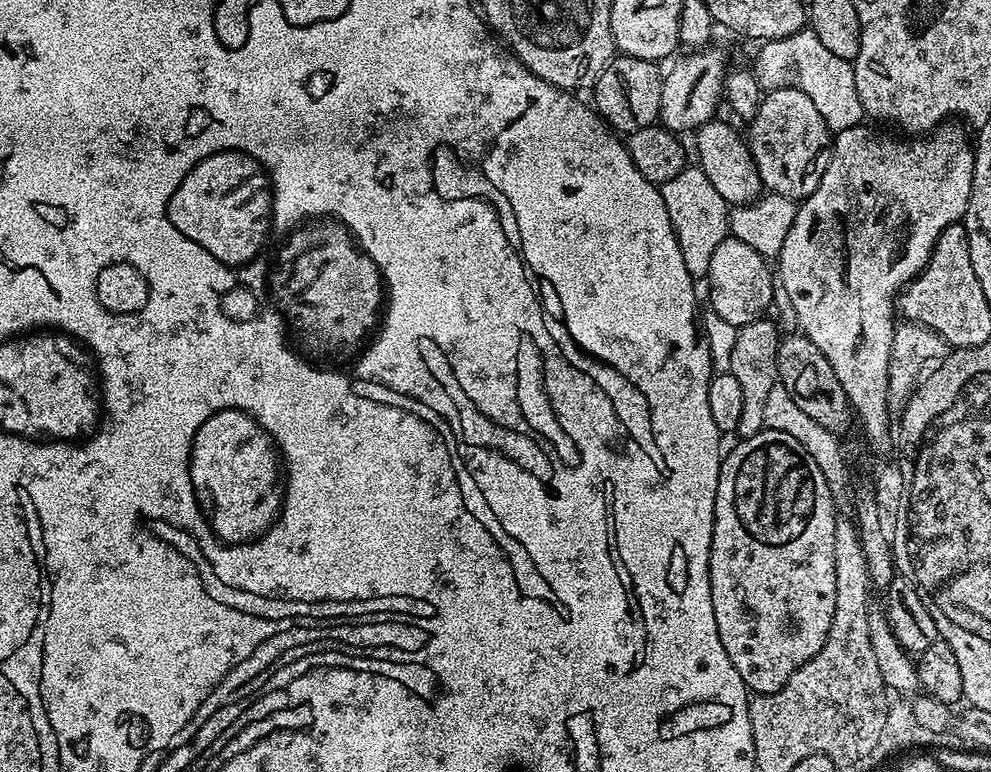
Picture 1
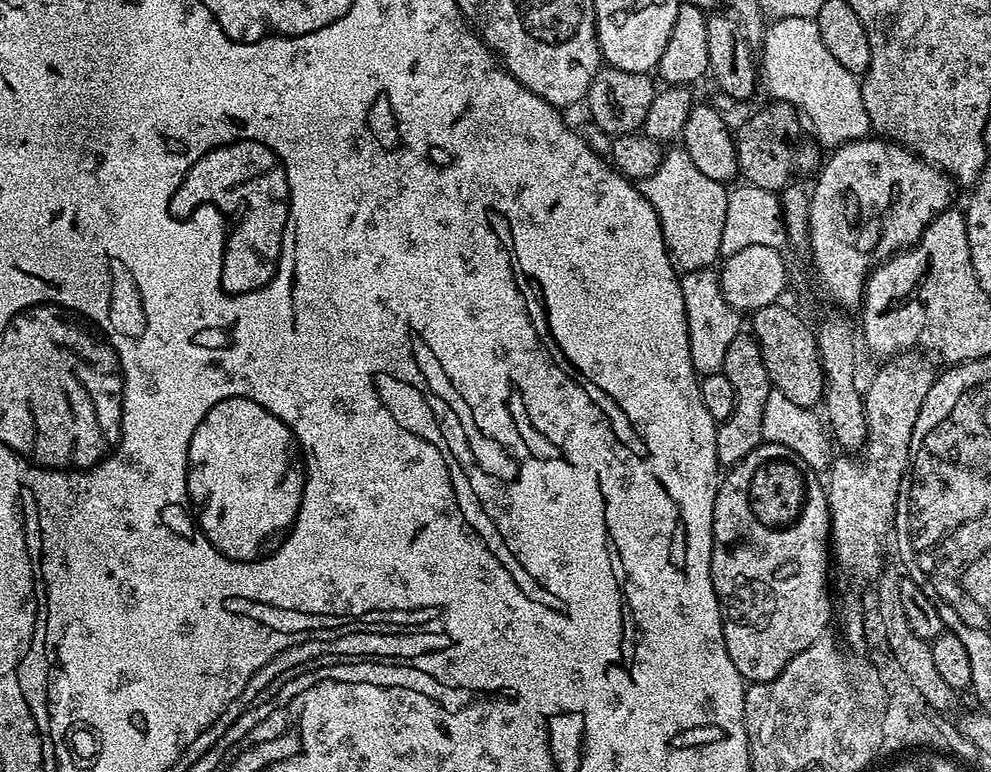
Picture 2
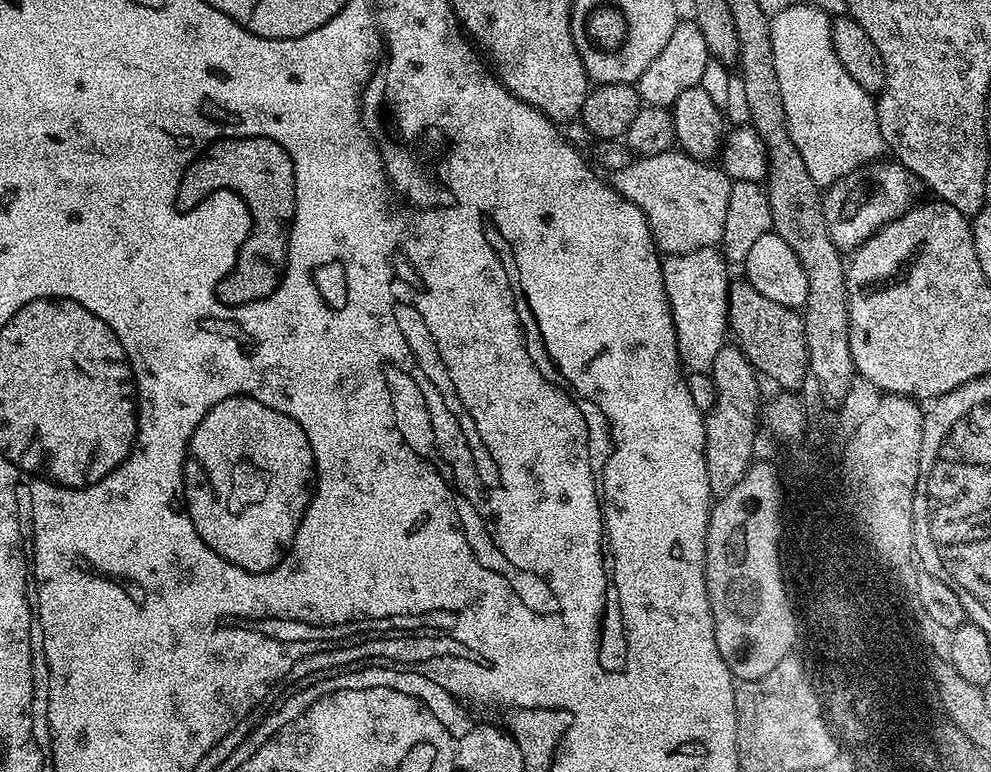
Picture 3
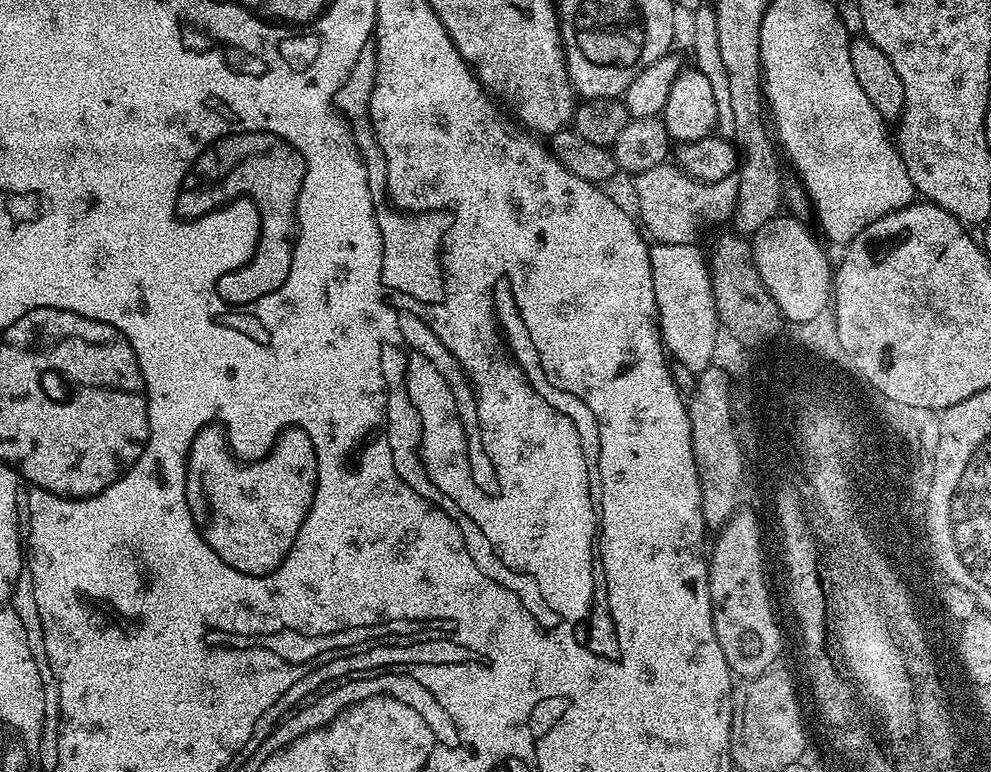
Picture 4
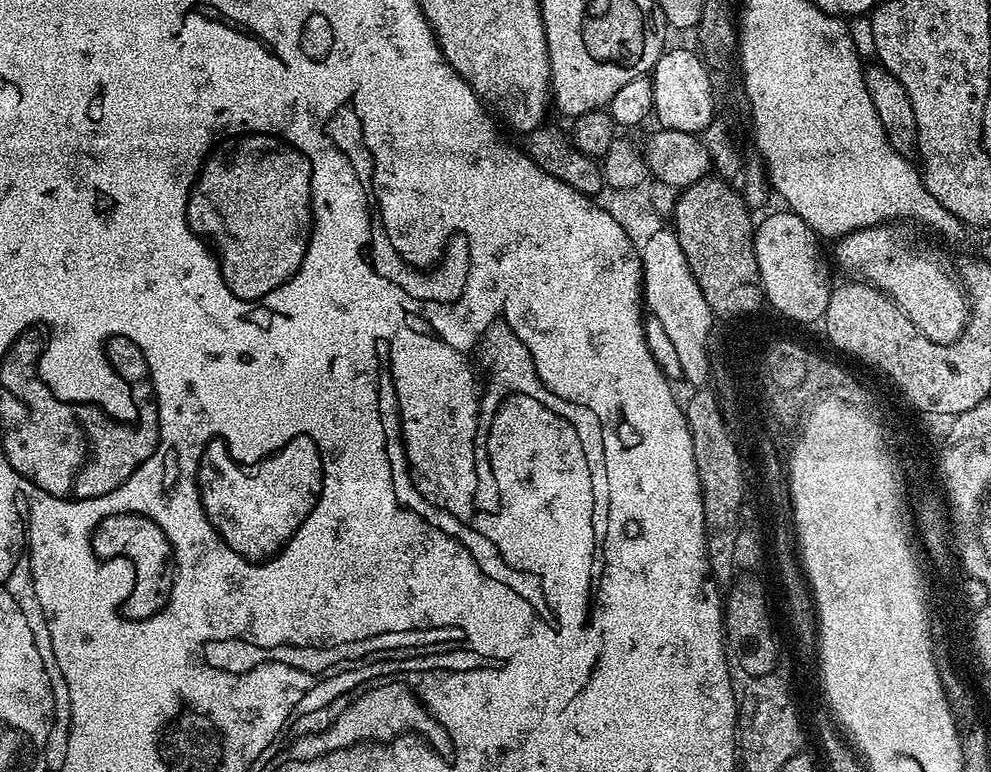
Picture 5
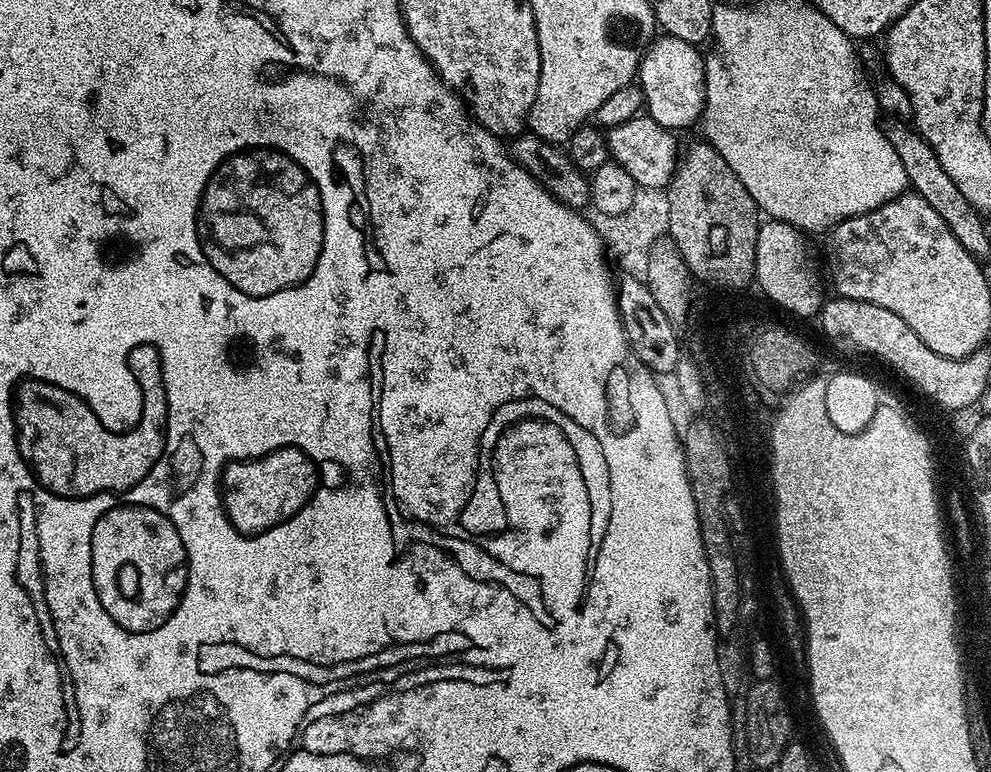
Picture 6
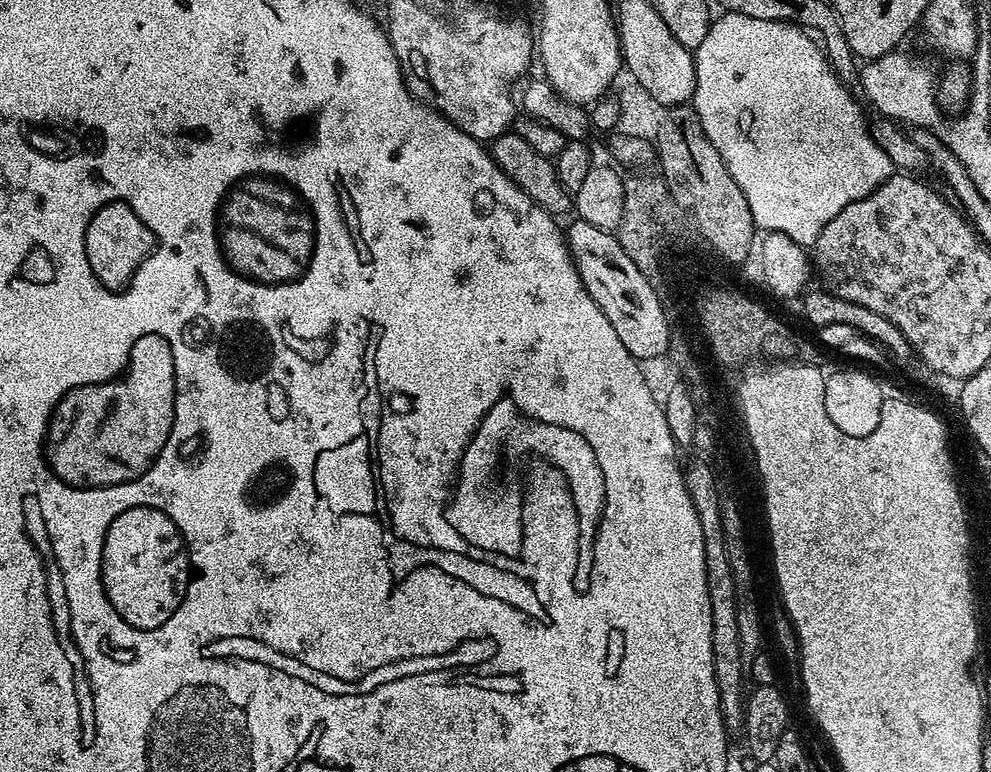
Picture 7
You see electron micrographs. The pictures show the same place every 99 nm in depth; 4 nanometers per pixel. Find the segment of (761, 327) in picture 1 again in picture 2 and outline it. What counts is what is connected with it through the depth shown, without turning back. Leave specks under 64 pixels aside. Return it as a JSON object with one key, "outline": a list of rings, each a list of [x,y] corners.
{"outline":[[[741,334],[730,342],[726,350],[726,362],[723,374],[730,380],[734,388],[736,405],[732,416],[726,418],[716,430],[716,453],[721,465],[731,466],[746,458],[750,450],[754,450],[763,441],[762,416],[763,407],[772,391],[772,383],[766,374],[766,366],[762,362],[760,342],[751,334]]]}

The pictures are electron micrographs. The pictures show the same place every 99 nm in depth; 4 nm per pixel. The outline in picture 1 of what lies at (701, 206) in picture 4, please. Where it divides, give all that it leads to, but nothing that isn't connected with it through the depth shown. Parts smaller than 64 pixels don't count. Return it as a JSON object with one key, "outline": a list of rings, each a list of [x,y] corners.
{"outline":[[[686,166],[670,182],[659,185],[662,202],[666,202],[666,214],[670,214],[670,222],[674,226],[674,234],[678,238],[678,246],[682,250],[682,258],[686,262],[686,270],[694,278],[707,277],[710,270],[710,258],[722,242],[730,235],[728,231],[728,213],[730,206],[714,190],[710,178],[698,166]]]}

